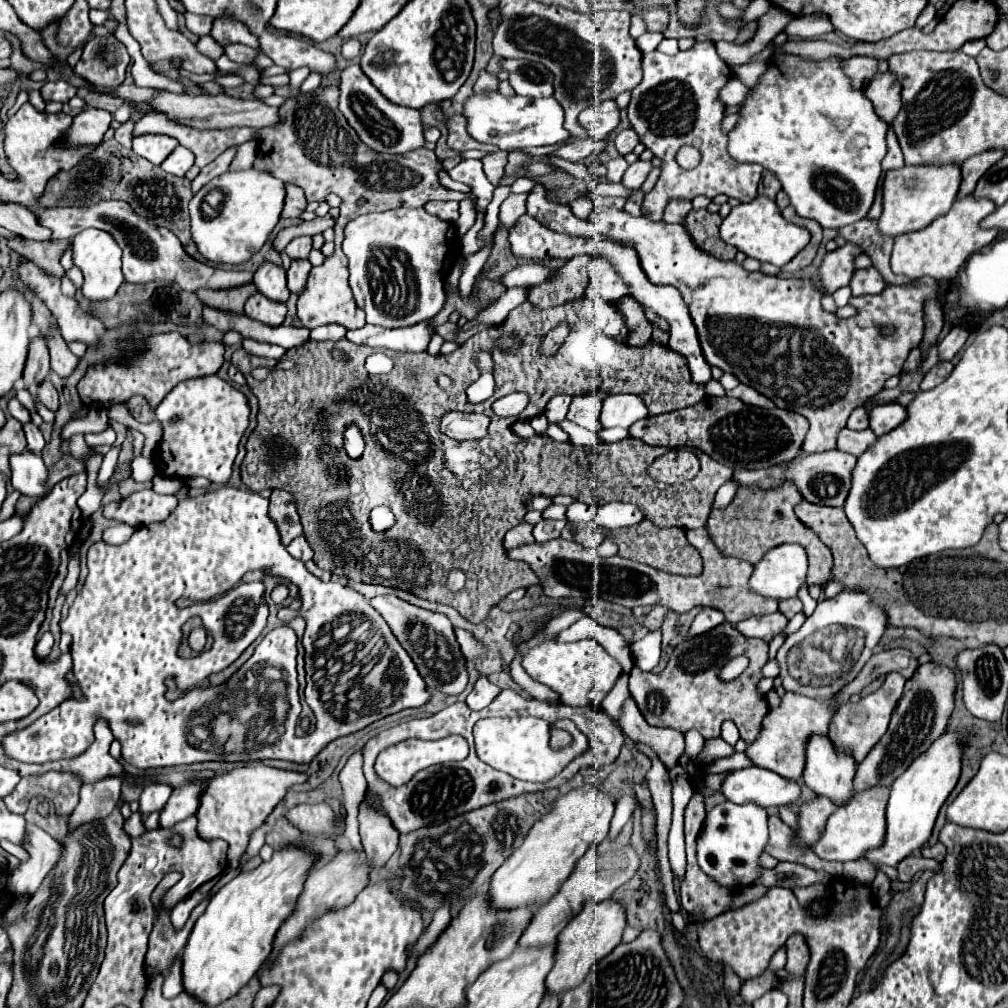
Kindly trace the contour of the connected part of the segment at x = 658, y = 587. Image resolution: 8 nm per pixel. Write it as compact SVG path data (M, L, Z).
M705 528L687 530L689 542L699 550L703 556L703 572L693 578L685 576L671 576L651 566L625 560L619 556L613 558L599 558L593 552L581 548L577 542L555 538L549 542L533 542L511 548L507 554L513 560L525 560L533 572L541 578L543 592L551 598L603 598L625 608L635 606L655 606L661 604L673 612L689 612L695 606L713 606L719 608L727 622L737 624L753 614L771 614L777 612L778 600L773 601L755 592L749 592L748 581L753 572L753 565L738 558L719 556L713 540L705 532Z

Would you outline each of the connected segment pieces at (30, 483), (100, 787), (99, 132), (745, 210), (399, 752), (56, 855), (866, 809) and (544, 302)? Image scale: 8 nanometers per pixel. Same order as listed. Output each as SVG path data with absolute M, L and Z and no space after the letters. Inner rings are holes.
M25 450L25 452L13 454L9 462L11 462L11 484L15 490L35 498L45 496L47 468L39 454Z
M105 778L93 784L81 786L81 798L73 814L67 818L67 828L73 832L81 824L97 818L105 818L113 812L121 794L121 778Z
M85 108L77 116L73 116L73 124L61 136L61 144L65 144L65 148L95 146L101 142L109 124L111 124L111 112Z
M757 196L755 200L747 204L739 204L729 212L729 216L721 224L721 238L727 244L735 246L737 250L745 252L747 256L757 258L759 262L785 266L793 256L799 254L799 250L803 250L809 244L811 234L807 228L787 222L773 200L765 196Z
M447 736L447 738L441 738L437 742L425 742L425 740L417 740L417 738L407 738L403 742L397 742L397 744L385 748L377 756L375 772L387 784L391 784L393 787L400 787L407 784L421 768L427 768L431 764L439 764L439 762L463 760L467 756L467 752L469 752L469 746L467 746L465 738L461 738L461 736Z
M27 824L25 836L23 848L31 854L31 858L21 862L21 868L17 868L17 872L13 872L7 880L7 890L15 896L33 896L63 856L61 844L57 844L57 840L39 826Z
M869 788L865 792L855 794L847 806L841 806L825 826L823 838L813 846L813 852L819 858L825 860L837 860L837 862L847 862L847 860L857 860L867 852L869 848L877 848L883 842L885 836L885 806L889 798L889 788Z
M589 256L571 258L563 268L555 270L555 274L549 280L531 286L527 290L527 302L531 302L541 310L547 310L571 302L573 298L581 298L589 284L587 264L589 264Z

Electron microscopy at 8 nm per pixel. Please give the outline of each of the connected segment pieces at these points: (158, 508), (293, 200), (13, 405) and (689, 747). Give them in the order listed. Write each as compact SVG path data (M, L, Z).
M151 490L133 492L129 498L121 500L121 504L109 504L105 508L107 518L123 520L131 526L145 526L151 522L165 520L177 508L175 496L161 496Z
M287 184L285 188L287 188L287 198L285 198L285 208L283 208L281 218L283 220L299 222L301 220L301 214L307 208L307 198L305 198L303 190L297 188L297 186L293 186L293 184Z
M9 398L9 402L7 402L7 410L9 410L9 414L15 416L21 424L25 424L25 422L31 420L31 418L29 418L29 410L27 410L17 398Z
M694 729L687 731L684 734L684 738L686 745L685 752L692 760L696 759L704 746L705 739L697 730Z

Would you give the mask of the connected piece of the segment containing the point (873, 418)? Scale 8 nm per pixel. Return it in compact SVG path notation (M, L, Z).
M897 402L875 406L869 416L869 428L873 428L873 432L877 432L877 436L883 436L883 434L891 432L893 428L897 428L899 424L903 424L907 420L905 416L907 416L907 408Z

